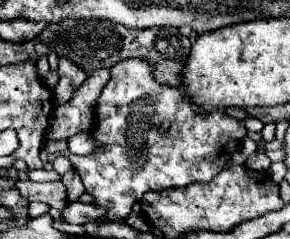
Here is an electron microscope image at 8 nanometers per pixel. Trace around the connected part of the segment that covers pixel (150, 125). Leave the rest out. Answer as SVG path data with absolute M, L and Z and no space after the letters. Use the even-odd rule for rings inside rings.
M126 58L110 68L112 78L102 90L96 104L96 130L94 138L106 144L106 152L94 156L72 156L72 166L80 172L86 192L96 198L96 204L108 208L108 220L126 218L134 206L148 190L164 190L172 186L188 186L192 182L208 182L212 180L224 164L238 150L242 138L246 136L246 128L240 120L234 120L220 110L202 110L196 108L192 100L180 88L156 82L152 66L144 58ZM160 122L170 122L168 134L158 134L156 126Z

